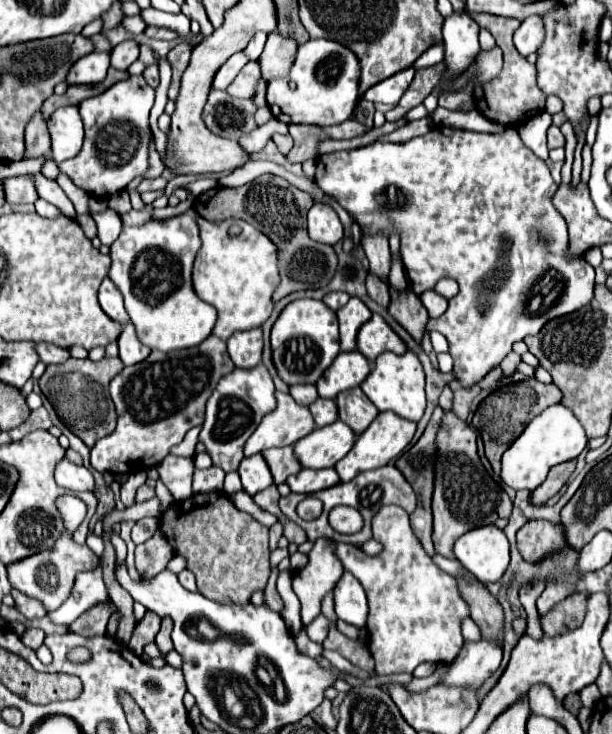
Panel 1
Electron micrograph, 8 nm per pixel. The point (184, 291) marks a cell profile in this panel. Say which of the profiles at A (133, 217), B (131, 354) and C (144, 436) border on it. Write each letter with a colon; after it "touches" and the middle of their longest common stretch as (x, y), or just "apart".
A: touches (136, 225)
B: touches (138, 336)
C: touches (181, 349)

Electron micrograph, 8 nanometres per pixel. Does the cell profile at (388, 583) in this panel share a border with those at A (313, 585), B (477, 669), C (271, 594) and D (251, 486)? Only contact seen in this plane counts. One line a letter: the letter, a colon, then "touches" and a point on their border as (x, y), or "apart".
A: touches (337, 558)
B: touches (458, 652)
C: apart
D: apart

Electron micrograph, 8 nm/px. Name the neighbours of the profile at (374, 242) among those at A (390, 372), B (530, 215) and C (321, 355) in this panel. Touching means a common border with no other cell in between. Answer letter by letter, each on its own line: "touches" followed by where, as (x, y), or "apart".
A: apart
B: touches (376, 233)
C: apart

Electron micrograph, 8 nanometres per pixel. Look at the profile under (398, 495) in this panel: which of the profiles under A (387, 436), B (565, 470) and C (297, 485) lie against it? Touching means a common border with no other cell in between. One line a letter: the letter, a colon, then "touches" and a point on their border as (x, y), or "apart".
A: touches (367, 470)
B: apart
C: touches (326, 488)

